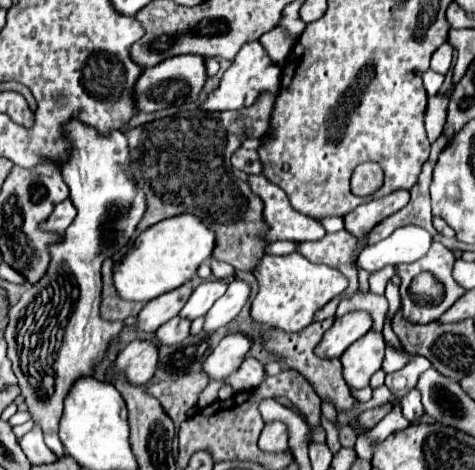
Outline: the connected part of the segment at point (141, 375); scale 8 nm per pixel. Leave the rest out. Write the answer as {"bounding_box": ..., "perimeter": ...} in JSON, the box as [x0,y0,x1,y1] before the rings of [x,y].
{"bounding_box":[114,339,158,385],"perimeter":[[[134,339],[132,343],[128,343],[118,359],[114,361],[114,369],[124,373],[128,377],[130,383],[134,385],[146,385],[154,373],[156,373],[156,365],[158,365],[158,347],[154,341],[140,341]]]}

